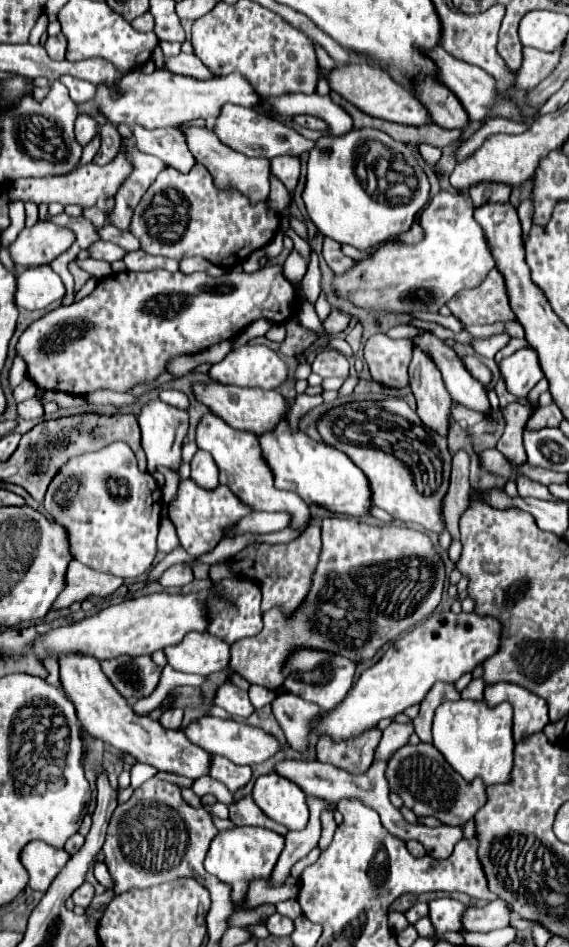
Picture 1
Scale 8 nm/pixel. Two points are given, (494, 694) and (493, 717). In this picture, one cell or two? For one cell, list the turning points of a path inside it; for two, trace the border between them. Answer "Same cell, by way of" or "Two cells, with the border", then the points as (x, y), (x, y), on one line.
Two cells, with the border (484, 700), (493, 708), (503, 702), (508, 702), (512, 705), (512, 709), (514, 709), (514, 743), (516, 744)

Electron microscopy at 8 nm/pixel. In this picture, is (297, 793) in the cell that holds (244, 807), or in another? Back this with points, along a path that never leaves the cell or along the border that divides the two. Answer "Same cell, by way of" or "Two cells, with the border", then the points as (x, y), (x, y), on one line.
Two cells, with the border (251, 795), (259, 810), (267, 818), (270, 818), (271, 822), (279, 823), (279, 826), (284, 826), (289, 832)

